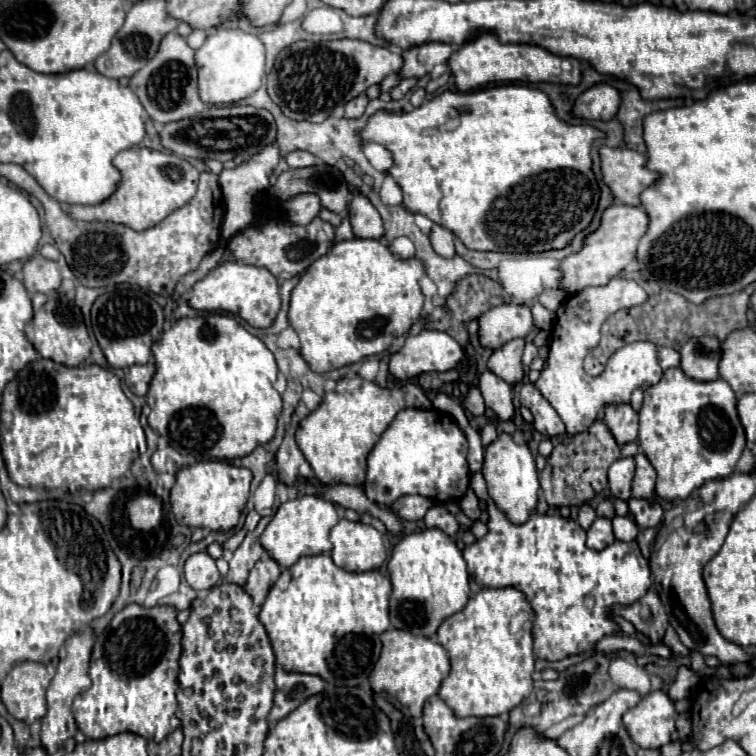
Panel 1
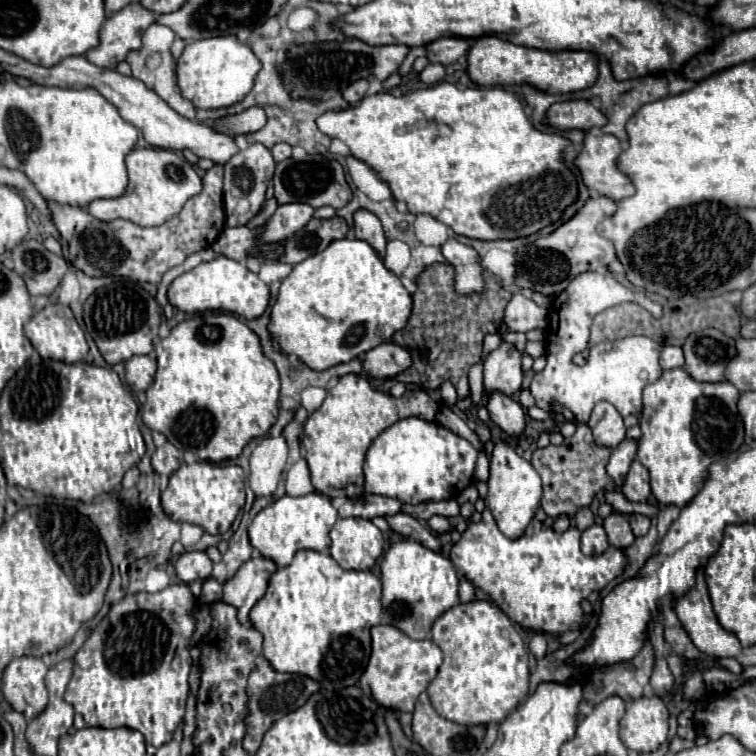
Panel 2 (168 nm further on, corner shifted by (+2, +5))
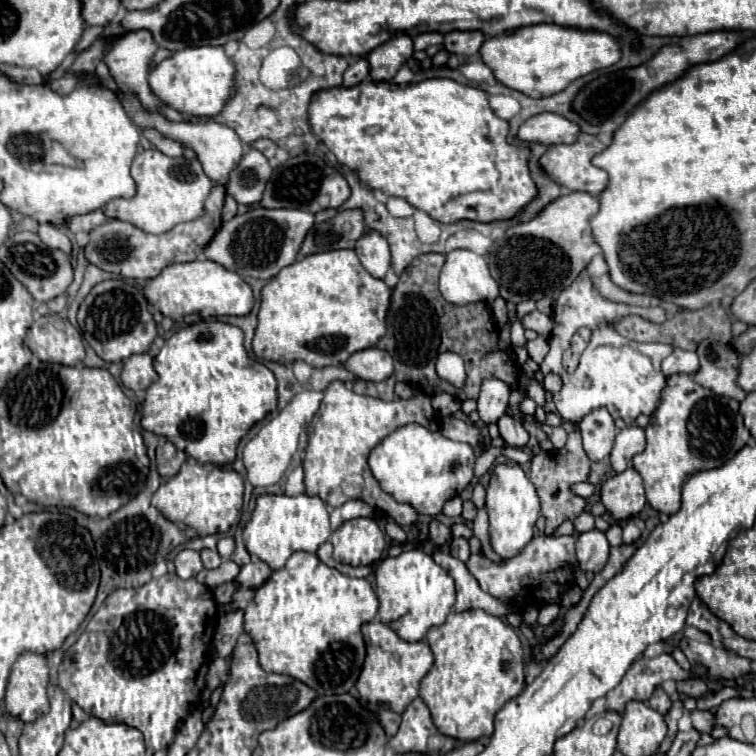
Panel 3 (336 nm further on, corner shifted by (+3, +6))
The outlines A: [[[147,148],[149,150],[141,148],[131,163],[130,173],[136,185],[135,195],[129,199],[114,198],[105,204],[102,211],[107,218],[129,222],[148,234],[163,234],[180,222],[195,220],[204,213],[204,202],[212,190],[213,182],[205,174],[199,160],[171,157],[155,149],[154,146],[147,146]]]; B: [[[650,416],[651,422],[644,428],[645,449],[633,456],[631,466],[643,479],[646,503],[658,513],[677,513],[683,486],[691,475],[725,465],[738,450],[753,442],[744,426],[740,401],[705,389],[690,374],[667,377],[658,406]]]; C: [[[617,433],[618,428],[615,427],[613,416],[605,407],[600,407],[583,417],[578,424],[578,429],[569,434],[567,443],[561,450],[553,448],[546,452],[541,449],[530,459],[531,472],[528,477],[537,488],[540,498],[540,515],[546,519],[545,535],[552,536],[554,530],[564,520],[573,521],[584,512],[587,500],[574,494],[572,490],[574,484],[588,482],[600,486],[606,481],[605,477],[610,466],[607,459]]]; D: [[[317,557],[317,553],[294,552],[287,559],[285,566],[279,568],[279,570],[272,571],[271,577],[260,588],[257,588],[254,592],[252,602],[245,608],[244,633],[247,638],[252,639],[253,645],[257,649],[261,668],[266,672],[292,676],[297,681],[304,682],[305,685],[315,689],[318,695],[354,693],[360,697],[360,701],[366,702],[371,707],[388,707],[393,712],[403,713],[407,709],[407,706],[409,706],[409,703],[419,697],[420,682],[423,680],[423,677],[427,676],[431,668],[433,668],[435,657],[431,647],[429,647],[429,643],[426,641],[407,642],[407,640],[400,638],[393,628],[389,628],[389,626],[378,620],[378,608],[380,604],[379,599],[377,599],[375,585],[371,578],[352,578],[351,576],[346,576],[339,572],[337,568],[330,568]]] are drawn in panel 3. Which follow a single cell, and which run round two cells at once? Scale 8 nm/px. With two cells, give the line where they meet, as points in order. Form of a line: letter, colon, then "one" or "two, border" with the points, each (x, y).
A: one
B: one
C: two, border (578, 429), (581, 434), (581, 445), (584, 451), (593, 460), (606, 460)
D: two, border (376, 617), (360, 628), (365, 656), (355, 683), (357, 693)

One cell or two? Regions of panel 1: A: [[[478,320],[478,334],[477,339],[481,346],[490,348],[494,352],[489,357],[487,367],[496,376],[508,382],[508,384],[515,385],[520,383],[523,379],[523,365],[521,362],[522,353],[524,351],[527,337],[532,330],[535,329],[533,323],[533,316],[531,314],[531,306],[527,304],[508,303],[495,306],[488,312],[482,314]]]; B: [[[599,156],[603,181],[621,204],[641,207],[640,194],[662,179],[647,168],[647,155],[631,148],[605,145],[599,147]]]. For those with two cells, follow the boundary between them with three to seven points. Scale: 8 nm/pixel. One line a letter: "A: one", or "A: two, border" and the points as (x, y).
A: two, border (524, 337), (510, 339), (502, 347), (494, 351)
B: one

